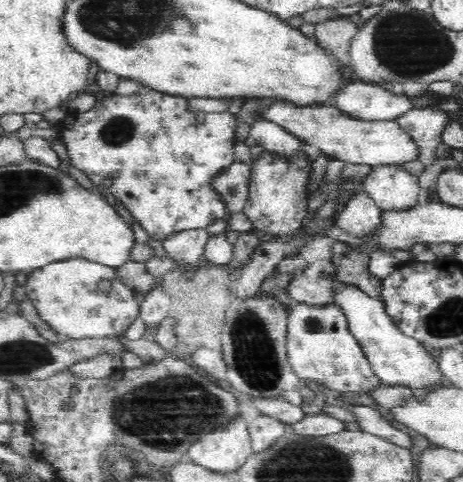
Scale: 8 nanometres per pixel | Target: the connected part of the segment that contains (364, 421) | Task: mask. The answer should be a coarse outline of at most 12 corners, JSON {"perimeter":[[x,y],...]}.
{"perimeter":[[347,406],[371,435],[405,449],[413,437],[393,427],[373,407]]}

